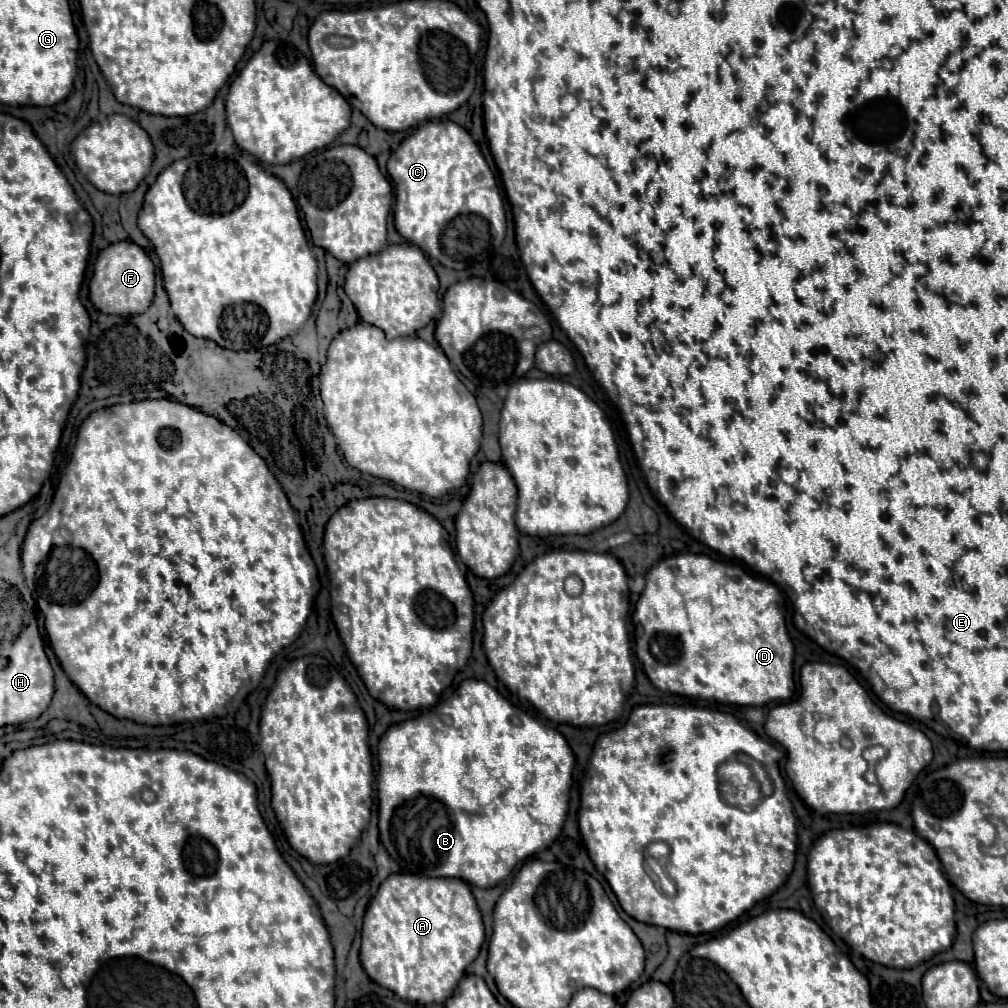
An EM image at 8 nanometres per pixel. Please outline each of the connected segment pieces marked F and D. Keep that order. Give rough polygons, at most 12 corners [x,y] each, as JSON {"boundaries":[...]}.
{"boundaries":[[[132,241],[94,263],[90,301],[106,315],[144,313],[154,263]],[[694,553],[646,573],[636,657],[660,691],[794,695],[782,593]]]}

